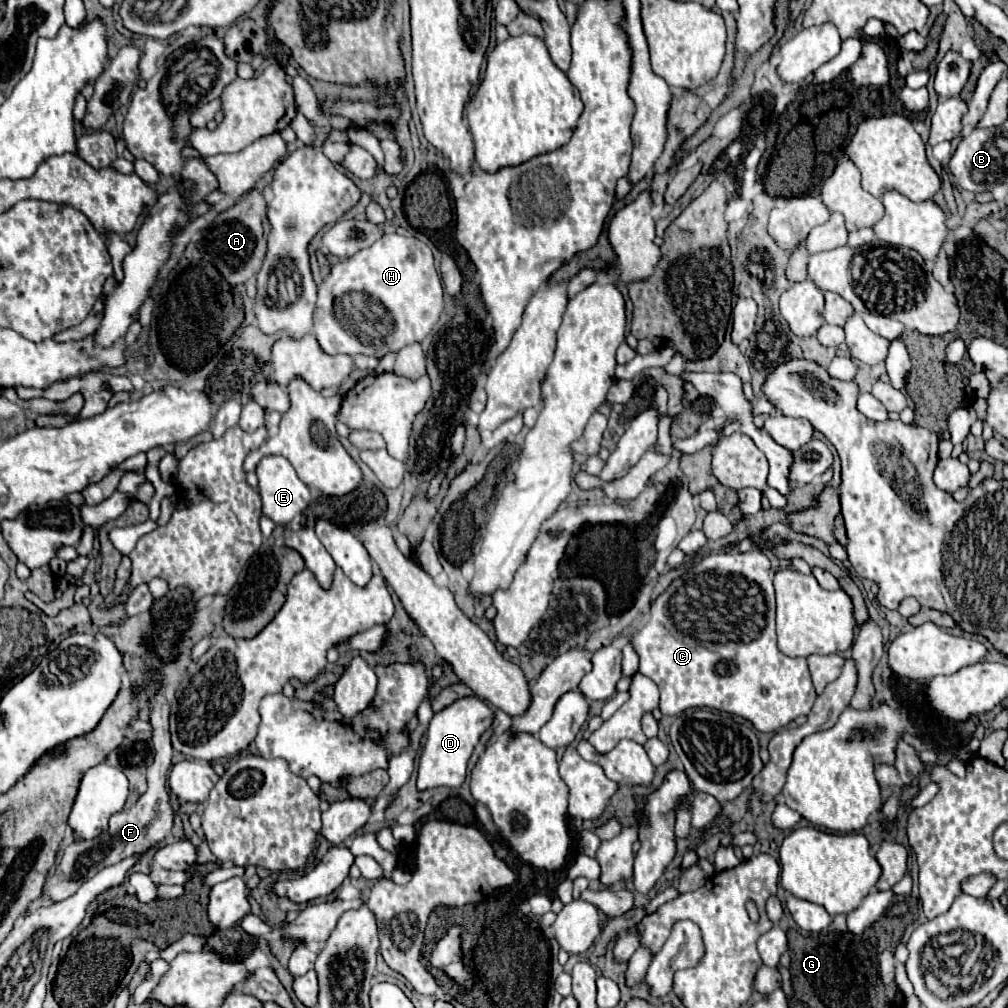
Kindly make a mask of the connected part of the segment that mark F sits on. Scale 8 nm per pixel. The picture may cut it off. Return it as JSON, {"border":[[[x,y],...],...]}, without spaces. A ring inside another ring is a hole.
{"border":[[[155,692],[151,700],[151,724],[153,724],[153,744],[155,744],[155,762],[147,768],[147,792],[137,800],[137,804],[131,810],[117,812],[109,820],[109,830],[99,834],[91,840],[75,840],[71,846],[65,848],[63,860],[57,866],[55,874],[47,878],[45,894],[59,902],[69,896],[73,896],[83,880],[89,880],[97,872],[101,872],[107,866],[113,866],[121,862],[123,858],[129,858],[133,854],[146,852],[157,842],[165,840],[167,834],[173,830],[173,808],[171,808],[171,796],[167,788],[167,774],[171,770],[171,758],[173,758],[173,746],[171,746],[171,734],[169,734],[169,708],[165,706],[165,692]]]}

